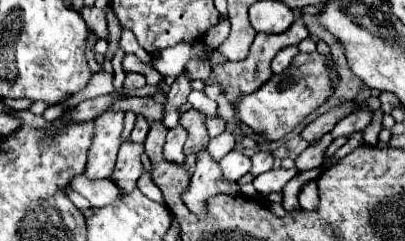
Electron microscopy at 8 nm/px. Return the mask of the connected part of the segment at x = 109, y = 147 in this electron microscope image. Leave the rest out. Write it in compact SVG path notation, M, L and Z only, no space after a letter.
M109 109L97 119L93 145L89 149L89 161L85 167L85 175L89 179L111 177L117 151L121 147L121 133L123 133L123 111Z

